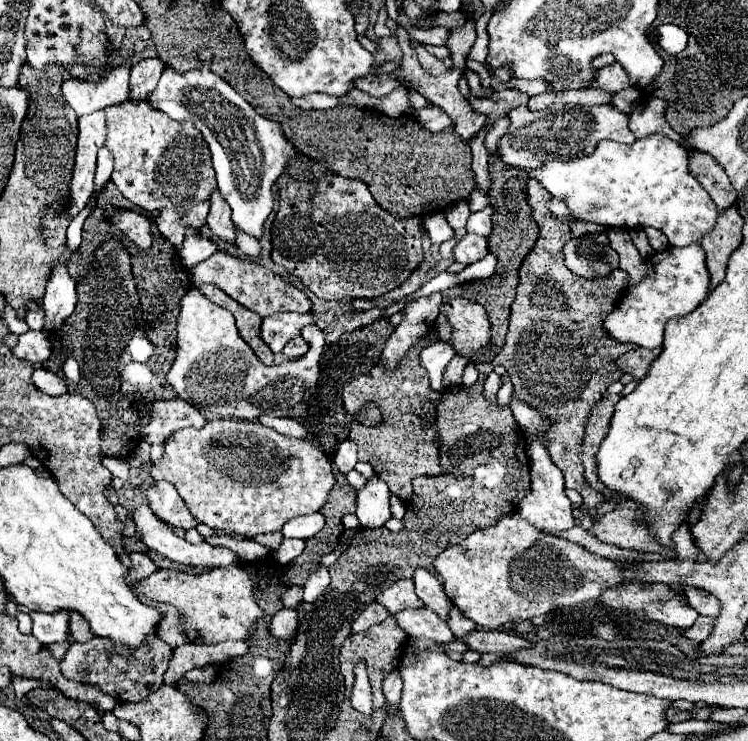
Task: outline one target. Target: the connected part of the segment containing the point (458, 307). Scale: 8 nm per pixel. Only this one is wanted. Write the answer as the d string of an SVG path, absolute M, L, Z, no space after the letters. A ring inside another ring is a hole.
M451 299L445 303L445 313L453 325L448 343L474 363L474 356L478 357L490 343L491 325L485 309L469 299Z

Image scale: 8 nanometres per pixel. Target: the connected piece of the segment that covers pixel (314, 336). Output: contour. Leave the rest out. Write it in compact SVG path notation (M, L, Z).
M191 287L181 299L177 357L167 373L167 381L179 399L189 401L197 409L221 415L223 419L257 419L261 415L299 419L313 397L325 345L323 331L317 325L305 325L301 337L305 337L309 345L309 351L301 359L267 367L239 337L233 313L209 301L197 287Z

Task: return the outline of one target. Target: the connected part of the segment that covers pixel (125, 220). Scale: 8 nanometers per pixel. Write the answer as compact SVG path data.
M107 209L111 223L125 233L139 249L151 247L151 221L135 211L125 209Z

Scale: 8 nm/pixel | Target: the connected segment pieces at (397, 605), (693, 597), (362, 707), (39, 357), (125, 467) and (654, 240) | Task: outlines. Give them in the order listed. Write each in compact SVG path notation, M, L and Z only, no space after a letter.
M401 579L393 583L389 589L381 591L377 595L377 603L381 603L391 615L399 613L401 609L409 609L409 607L413 609L423 607L423 601L419 601L419 597L415 595L411 579Z
M683 587L683 591L689 605L695 607L699 615L705 615L705 617L719 615L719 601L715 601L715 597L711 597L709 593L703 593L703 589L691 589L691 587Z
M357 661L357 665L355 665L355 683L353 683L353 691L351 691L351 705L353 705L353 709L357 709L365 715L373 713L371 685L369 685L365 661Z
M27 331L19 337L19 341L11 349L11 353L19 359L41 365L51 355L51 341L43 331Z
M105 457L103 465L113 473L113 477L119 477L123 481L127 481L129 477L129 463L121 457Z
M649 227L647 233L649 233L649 243L651 243L651 247L653 247L655 251L663 251L663 249L669 247L667 237L665 237L659 229L651 229L651 227Z

